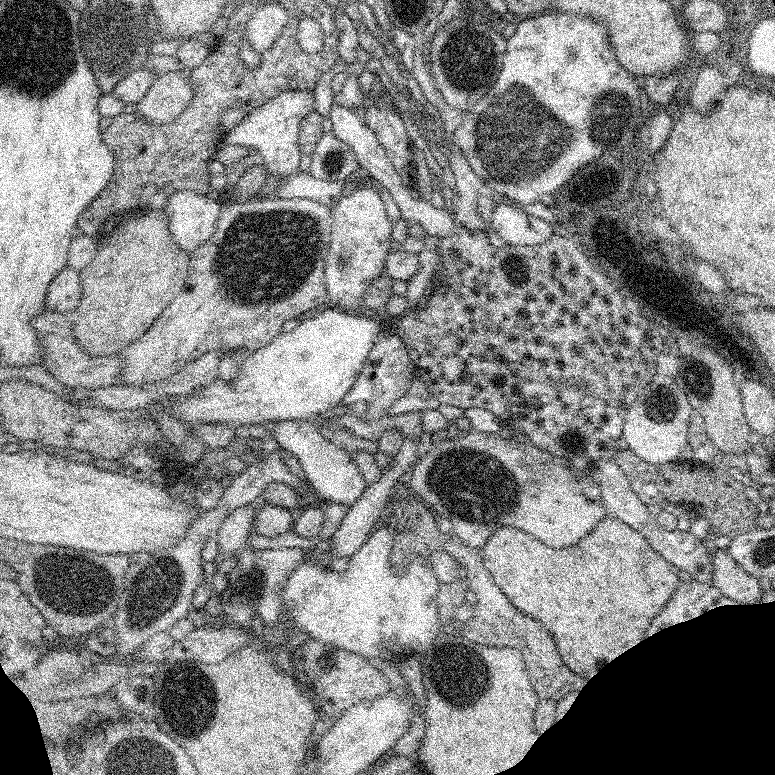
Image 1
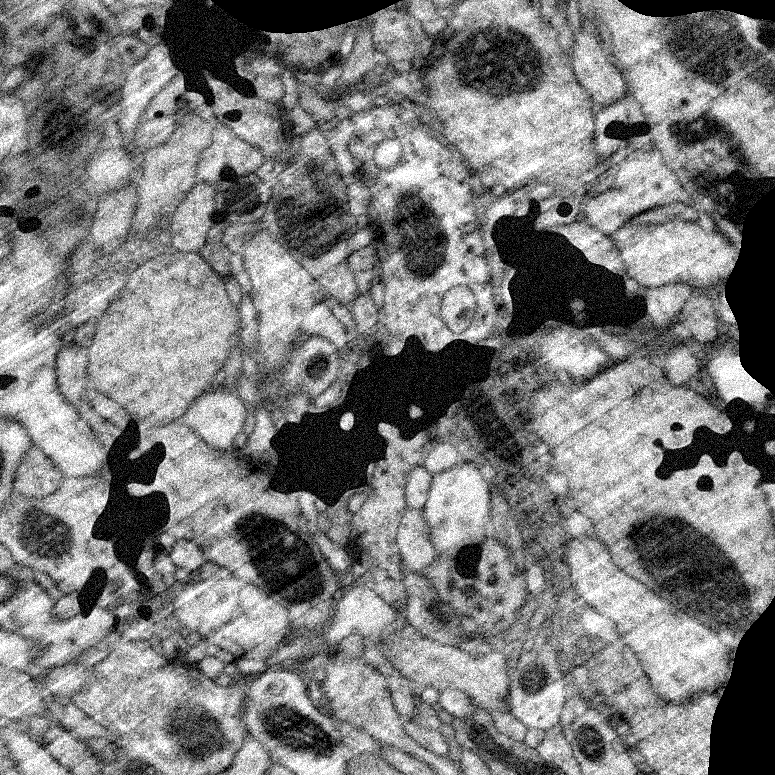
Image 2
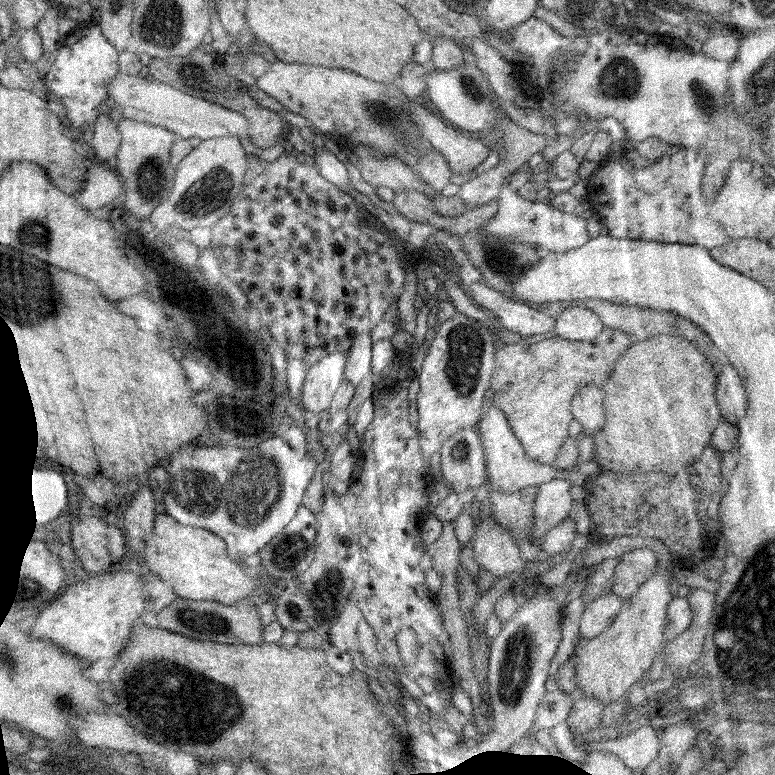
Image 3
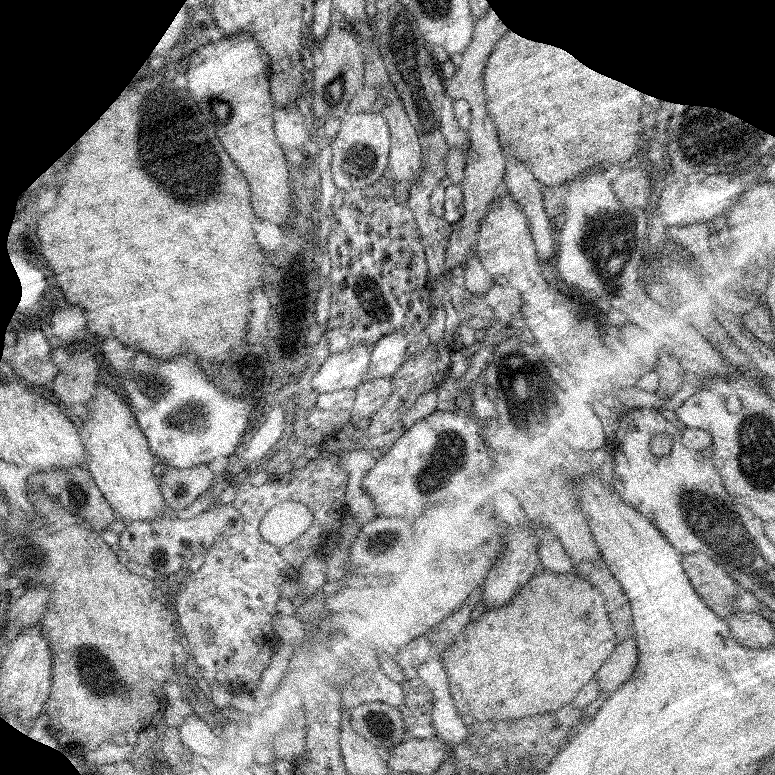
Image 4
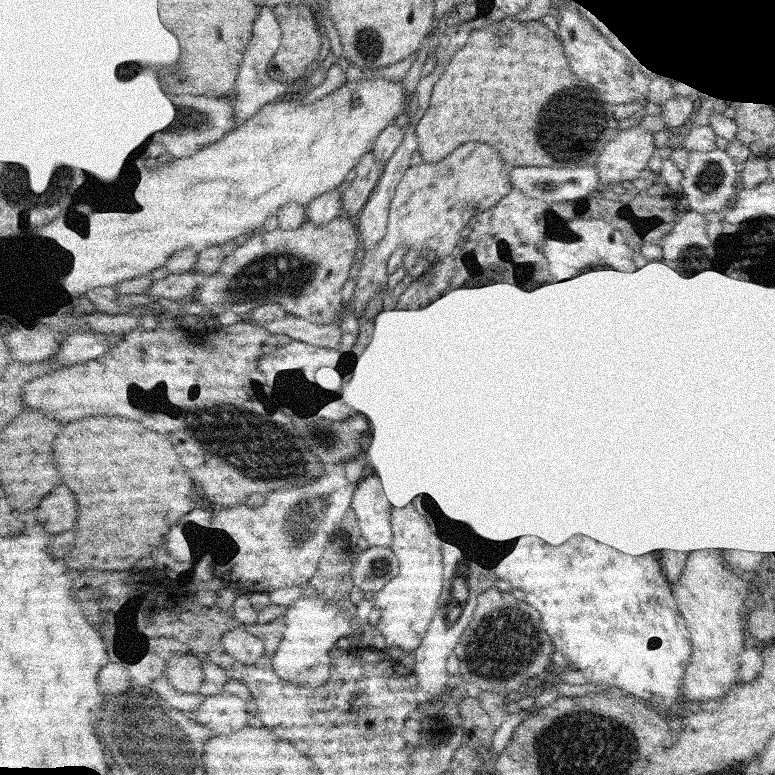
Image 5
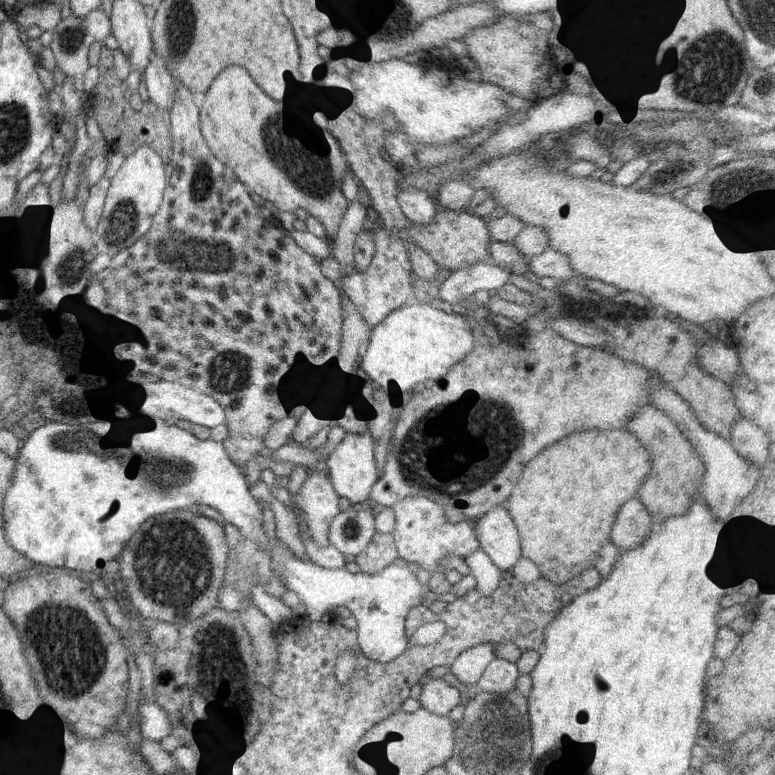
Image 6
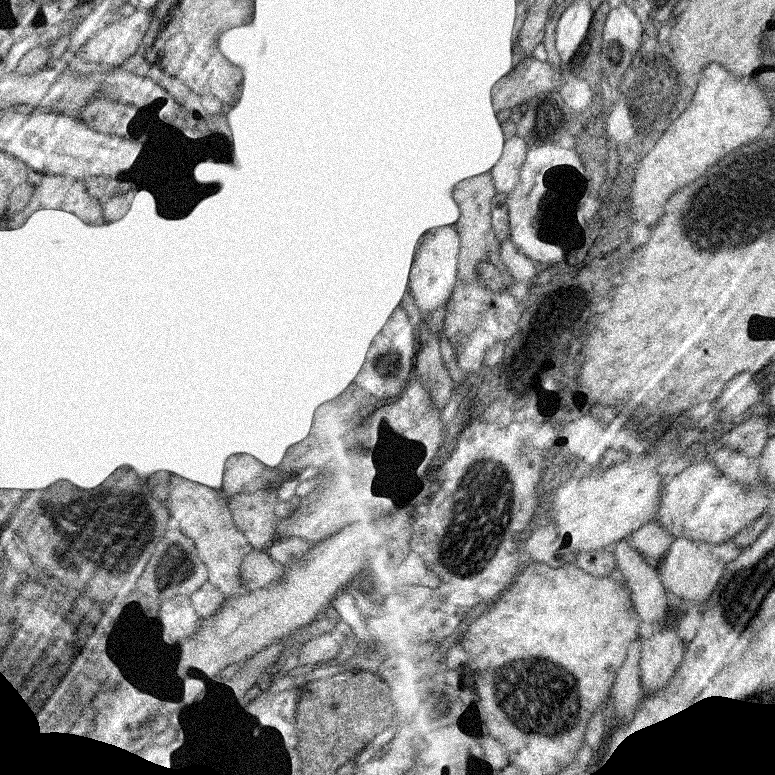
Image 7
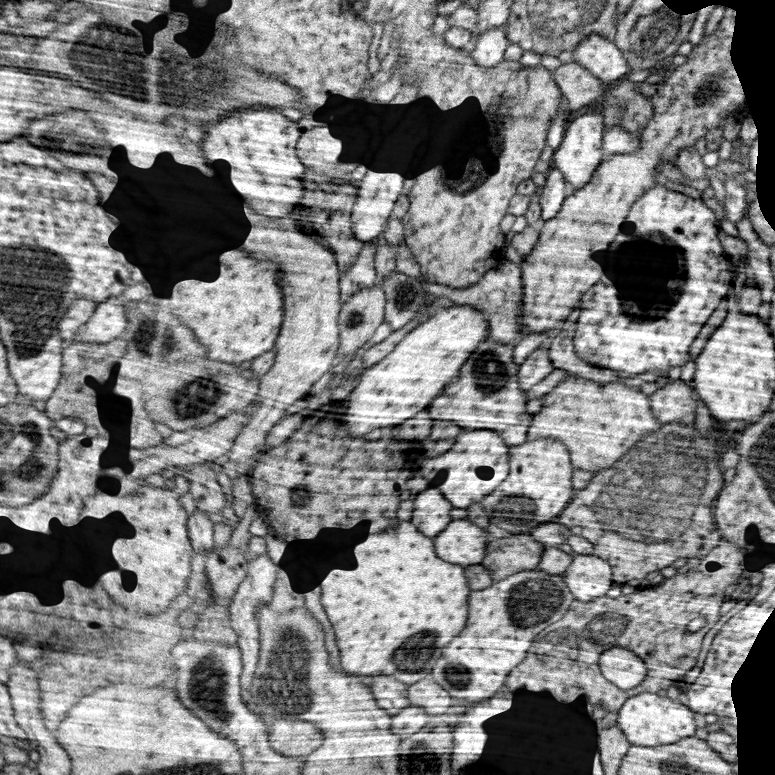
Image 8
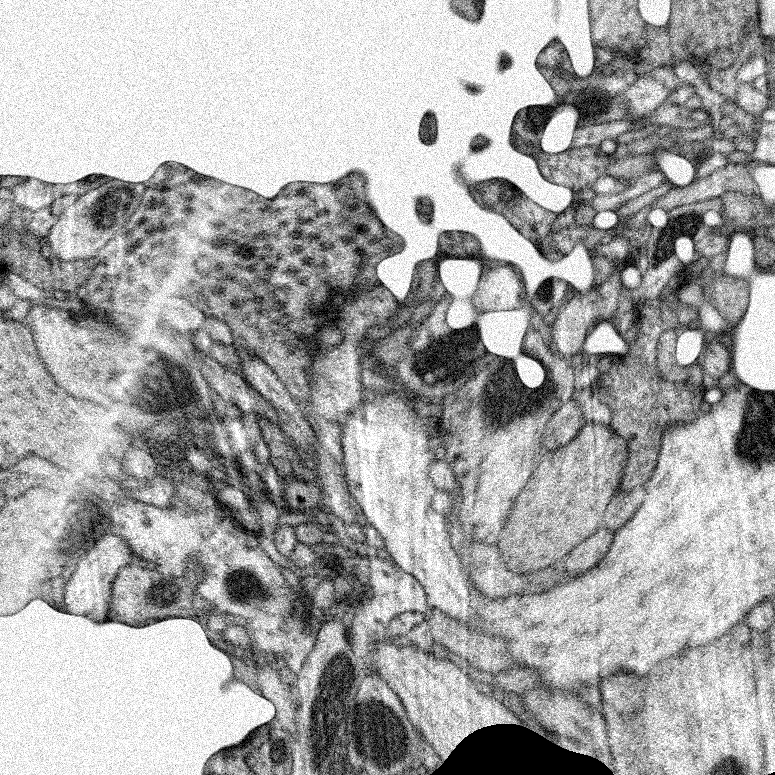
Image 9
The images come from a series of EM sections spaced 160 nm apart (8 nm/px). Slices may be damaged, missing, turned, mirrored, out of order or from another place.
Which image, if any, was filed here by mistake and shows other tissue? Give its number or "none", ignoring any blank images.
8

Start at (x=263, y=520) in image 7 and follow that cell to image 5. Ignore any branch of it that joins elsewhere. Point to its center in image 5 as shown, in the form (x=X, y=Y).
(x=184, y=673)

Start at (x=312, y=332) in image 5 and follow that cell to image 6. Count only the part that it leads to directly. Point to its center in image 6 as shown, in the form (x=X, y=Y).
(x=486, y=275)

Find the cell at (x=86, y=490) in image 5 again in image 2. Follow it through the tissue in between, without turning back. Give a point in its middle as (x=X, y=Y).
(x=172, y=327)

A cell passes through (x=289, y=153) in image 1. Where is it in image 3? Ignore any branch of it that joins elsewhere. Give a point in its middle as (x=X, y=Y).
(x=507, y=471)

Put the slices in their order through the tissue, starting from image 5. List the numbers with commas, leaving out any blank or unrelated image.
5, 6, 1, 9, 3, 4, 2, 7

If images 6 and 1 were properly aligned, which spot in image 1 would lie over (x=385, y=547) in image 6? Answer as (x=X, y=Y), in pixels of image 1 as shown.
(x=312, y=151)

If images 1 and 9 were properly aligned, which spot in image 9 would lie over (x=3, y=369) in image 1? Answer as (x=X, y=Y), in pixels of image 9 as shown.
(x=556, y=640)

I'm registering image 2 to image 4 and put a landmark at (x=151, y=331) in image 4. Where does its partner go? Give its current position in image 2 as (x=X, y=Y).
(x=632, y=405)

